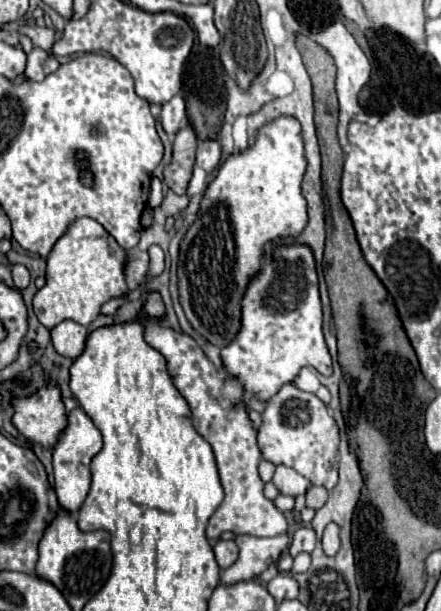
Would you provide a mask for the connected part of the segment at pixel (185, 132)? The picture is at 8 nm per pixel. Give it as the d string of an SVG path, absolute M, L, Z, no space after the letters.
M185 126L177 132L177 138L173 142L173 158L171 164L165 168L165 184L175 194L185 194L187 184L191 180L193 164L195 164L195 148L197 138L191 126Z

